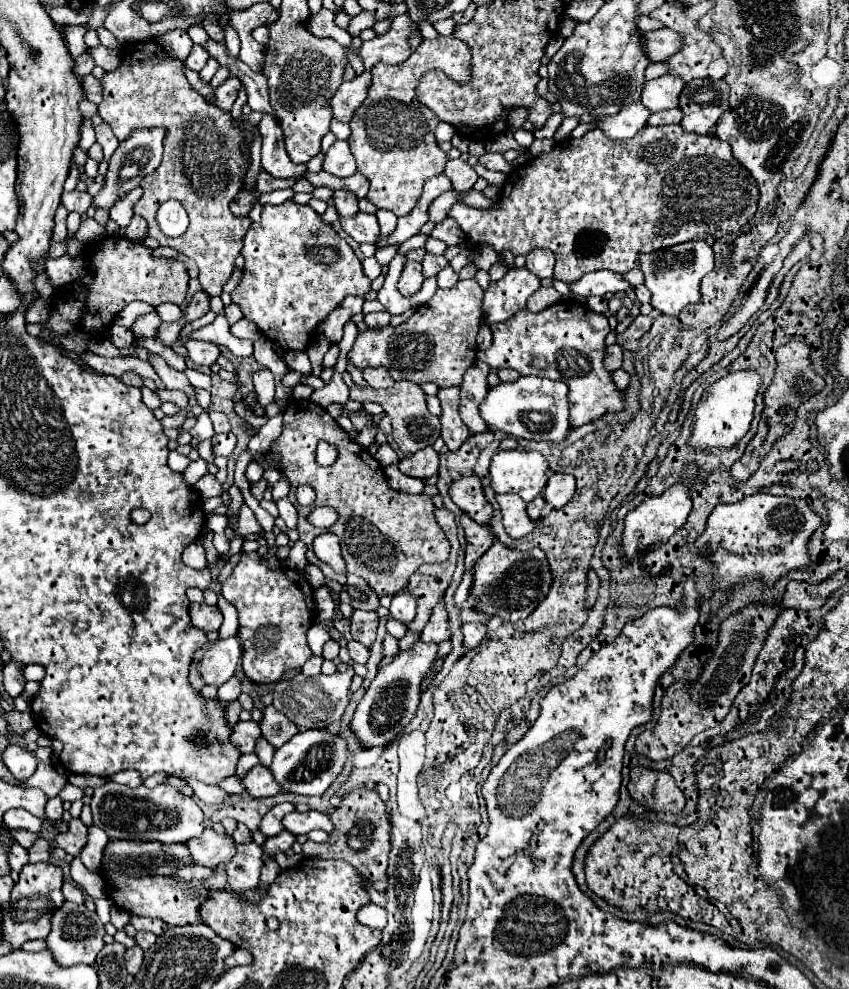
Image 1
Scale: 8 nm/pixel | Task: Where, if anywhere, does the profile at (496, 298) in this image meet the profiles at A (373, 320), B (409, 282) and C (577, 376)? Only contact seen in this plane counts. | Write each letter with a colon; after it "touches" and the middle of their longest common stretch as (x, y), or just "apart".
A: apart
B: apart
C: touches (510, 317)

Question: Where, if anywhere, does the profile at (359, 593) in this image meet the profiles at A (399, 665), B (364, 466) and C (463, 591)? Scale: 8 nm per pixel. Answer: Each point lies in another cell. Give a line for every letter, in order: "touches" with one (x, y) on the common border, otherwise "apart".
A: apart
B: touches (364, 580)
C: apart

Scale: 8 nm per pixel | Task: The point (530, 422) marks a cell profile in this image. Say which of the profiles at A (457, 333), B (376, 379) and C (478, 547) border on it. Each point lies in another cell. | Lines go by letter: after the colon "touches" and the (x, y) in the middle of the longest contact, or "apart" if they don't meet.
A: apart
B: apart
C: apart

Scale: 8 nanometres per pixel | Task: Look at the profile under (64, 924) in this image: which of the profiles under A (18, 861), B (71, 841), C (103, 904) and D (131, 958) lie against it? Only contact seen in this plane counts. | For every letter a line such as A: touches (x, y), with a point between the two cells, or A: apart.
A: apart
B: apart
C: touches (99, 918)
D: apart

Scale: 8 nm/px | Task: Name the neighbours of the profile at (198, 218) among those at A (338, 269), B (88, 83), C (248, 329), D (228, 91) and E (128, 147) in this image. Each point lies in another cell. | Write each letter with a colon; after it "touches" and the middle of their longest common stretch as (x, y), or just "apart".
A: touches (244, 237)
B: touches (102, 92)
C: apart
D: touches (220, 109)
E: touches (162, 142)

